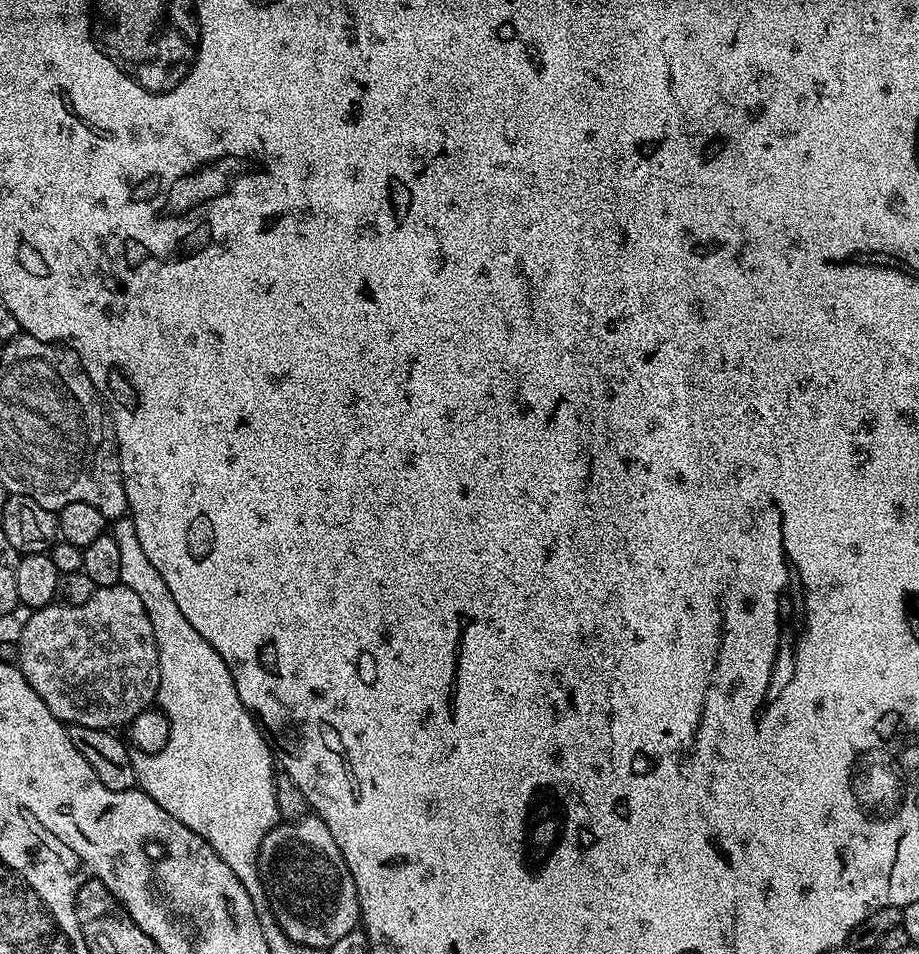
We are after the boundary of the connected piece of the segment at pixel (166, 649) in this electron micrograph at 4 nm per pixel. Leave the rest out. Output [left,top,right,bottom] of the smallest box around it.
[110,518,281,910]

